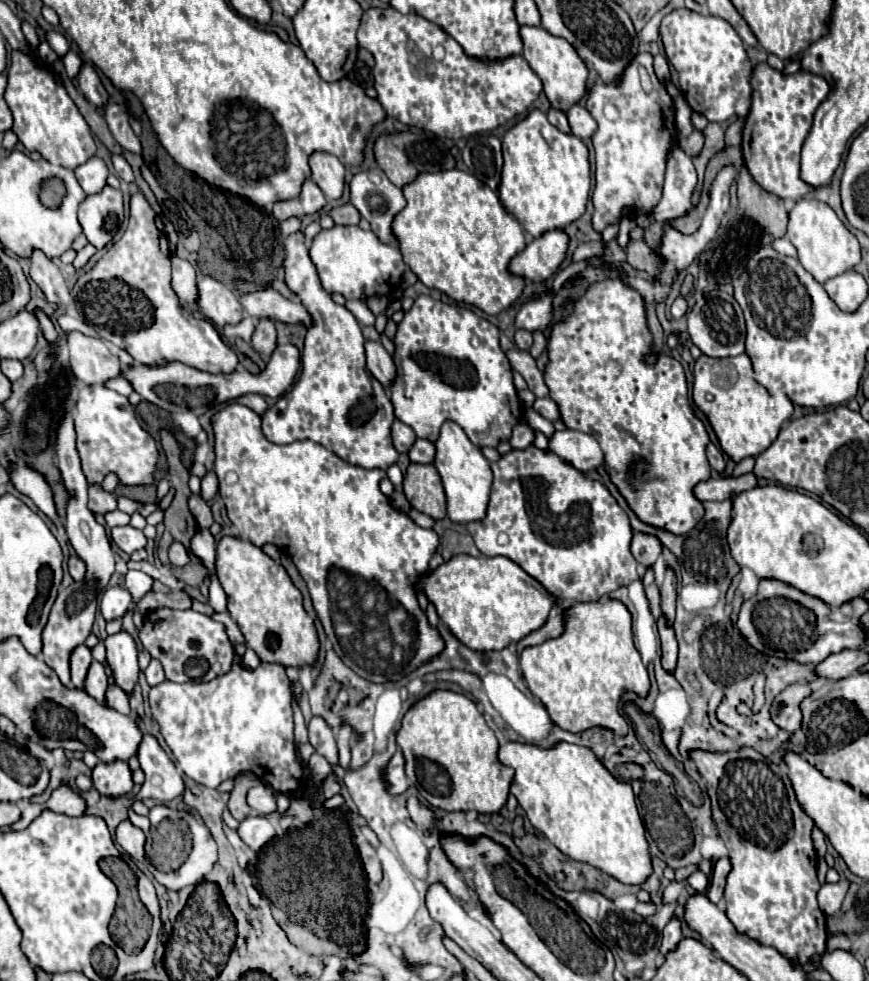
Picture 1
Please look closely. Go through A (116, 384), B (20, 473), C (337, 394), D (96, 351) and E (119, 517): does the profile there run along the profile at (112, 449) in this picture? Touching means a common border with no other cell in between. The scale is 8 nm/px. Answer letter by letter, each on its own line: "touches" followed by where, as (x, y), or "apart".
A: touches (114, 390)
B: apart
C: apart
D: touches (92, 384)
E: apart

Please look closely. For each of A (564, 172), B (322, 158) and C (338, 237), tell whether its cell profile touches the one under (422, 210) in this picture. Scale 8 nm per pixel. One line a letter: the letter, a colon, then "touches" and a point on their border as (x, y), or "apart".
A: touches (511, 214)
B: apart
C: touches (401, 255)

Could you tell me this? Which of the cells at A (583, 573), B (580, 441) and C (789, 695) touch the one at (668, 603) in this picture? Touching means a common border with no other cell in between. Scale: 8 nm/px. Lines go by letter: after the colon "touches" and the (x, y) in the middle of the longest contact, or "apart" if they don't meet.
A: apart
B: apart
C: apart

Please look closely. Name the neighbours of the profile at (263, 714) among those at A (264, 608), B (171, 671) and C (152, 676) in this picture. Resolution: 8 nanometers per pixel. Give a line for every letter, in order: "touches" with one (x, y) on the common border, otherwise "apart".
A: touches (275, 662)
B: touches (203, 681)
C: touches (158, 684)

